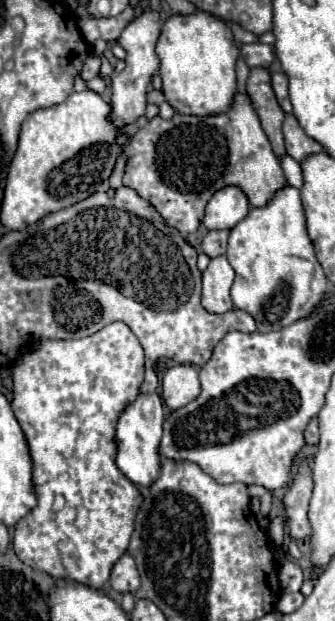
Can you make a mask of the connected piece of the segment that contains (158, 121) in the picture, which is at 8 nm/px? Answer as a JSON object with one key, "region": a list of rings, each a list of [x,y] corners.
{"region":[[[236,93],[226,113],[206,117],[176,113],[172,119],[154,117],[130,139],[124,155],[128,157],[124,185],[150,201],[164,221],[182,235],[198,229],[206,203],[224,185],[242,187],[252,207],[268,205],[268,197],[280,185],[288,185],[248,93]]]}

